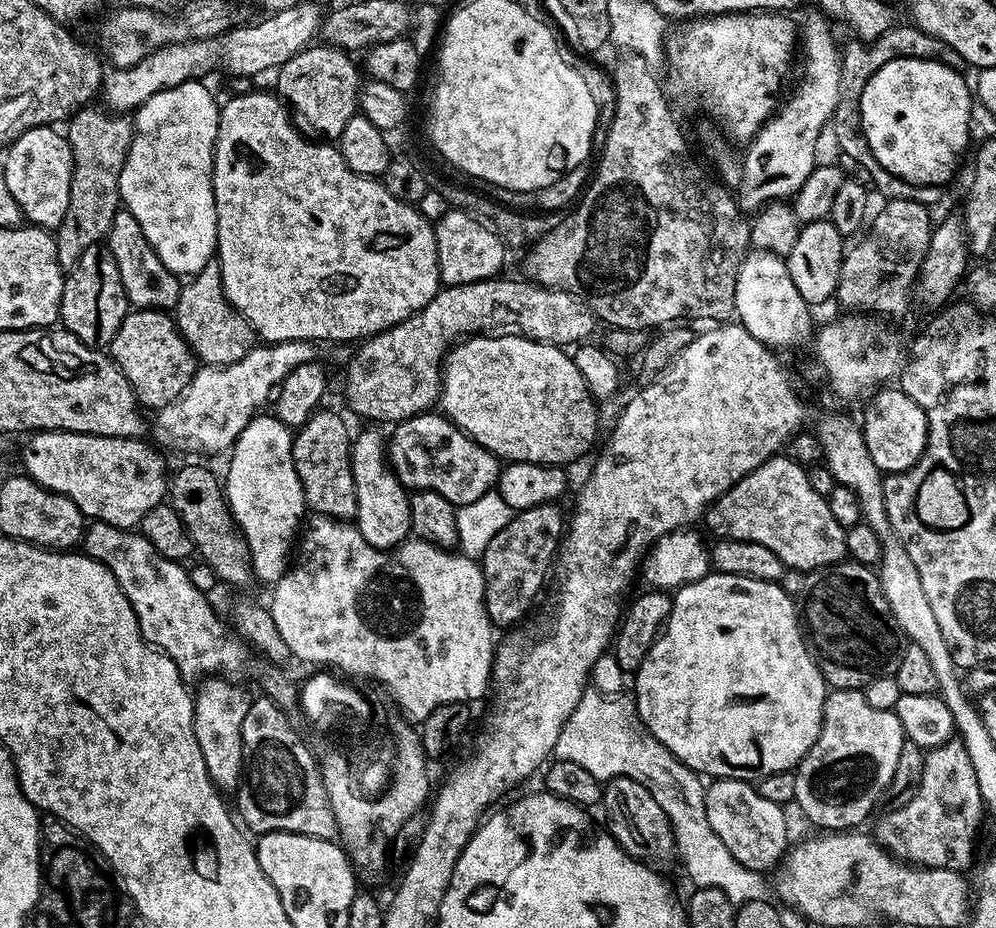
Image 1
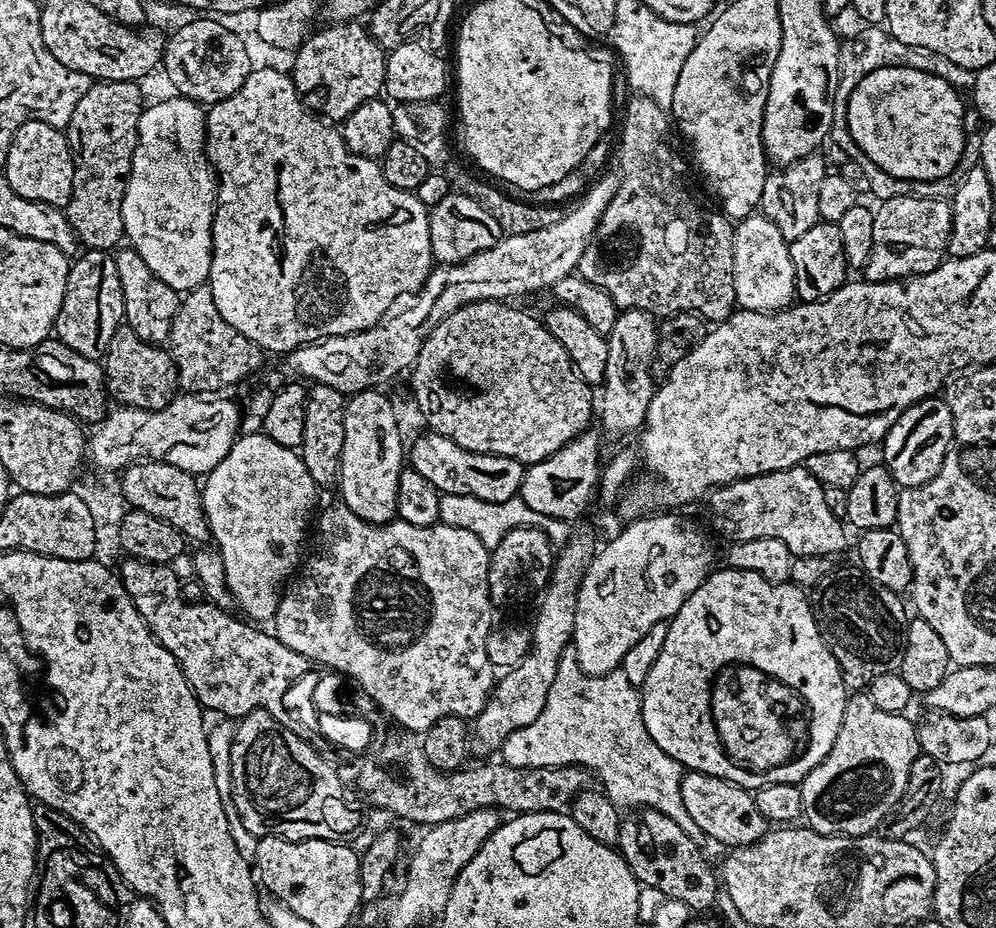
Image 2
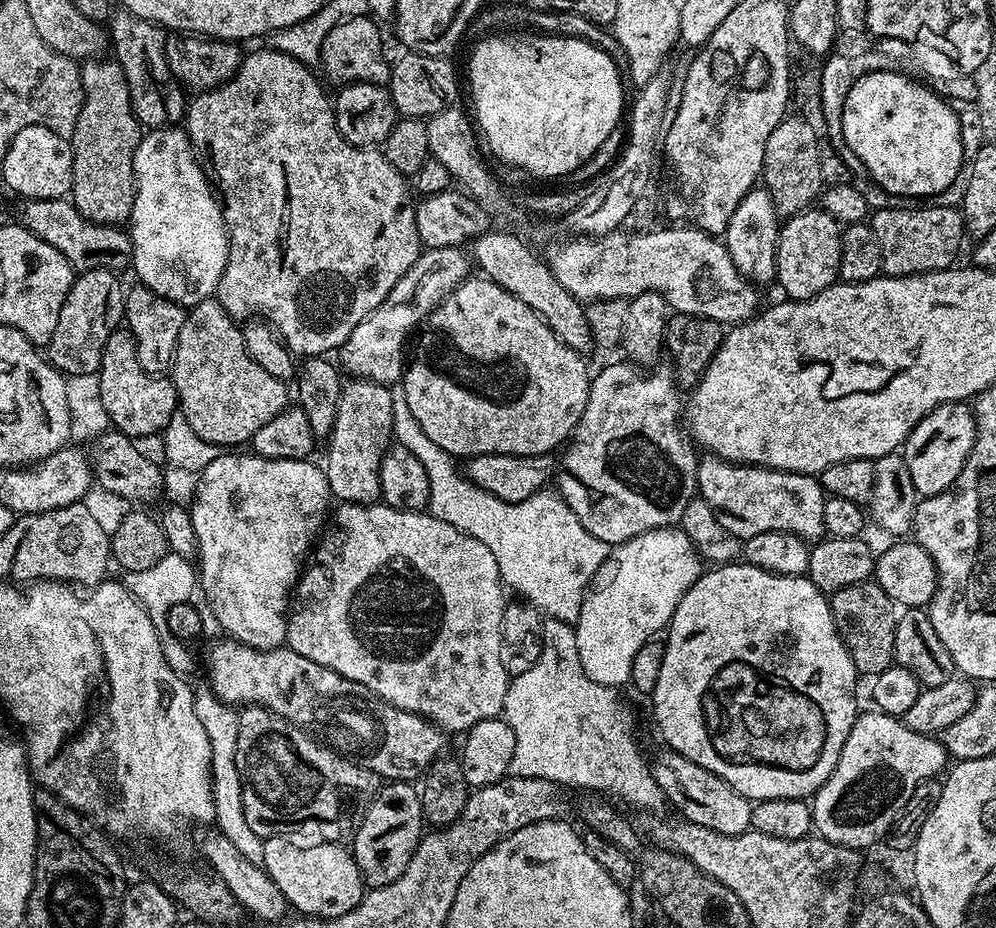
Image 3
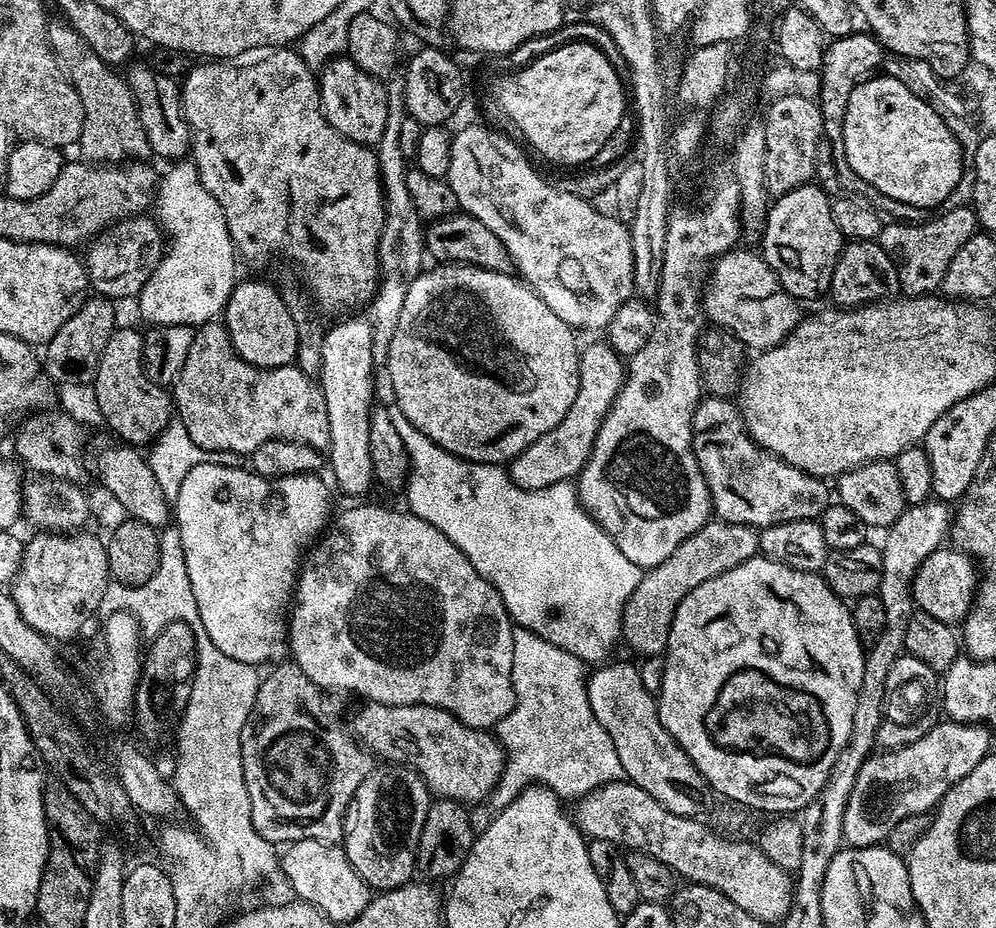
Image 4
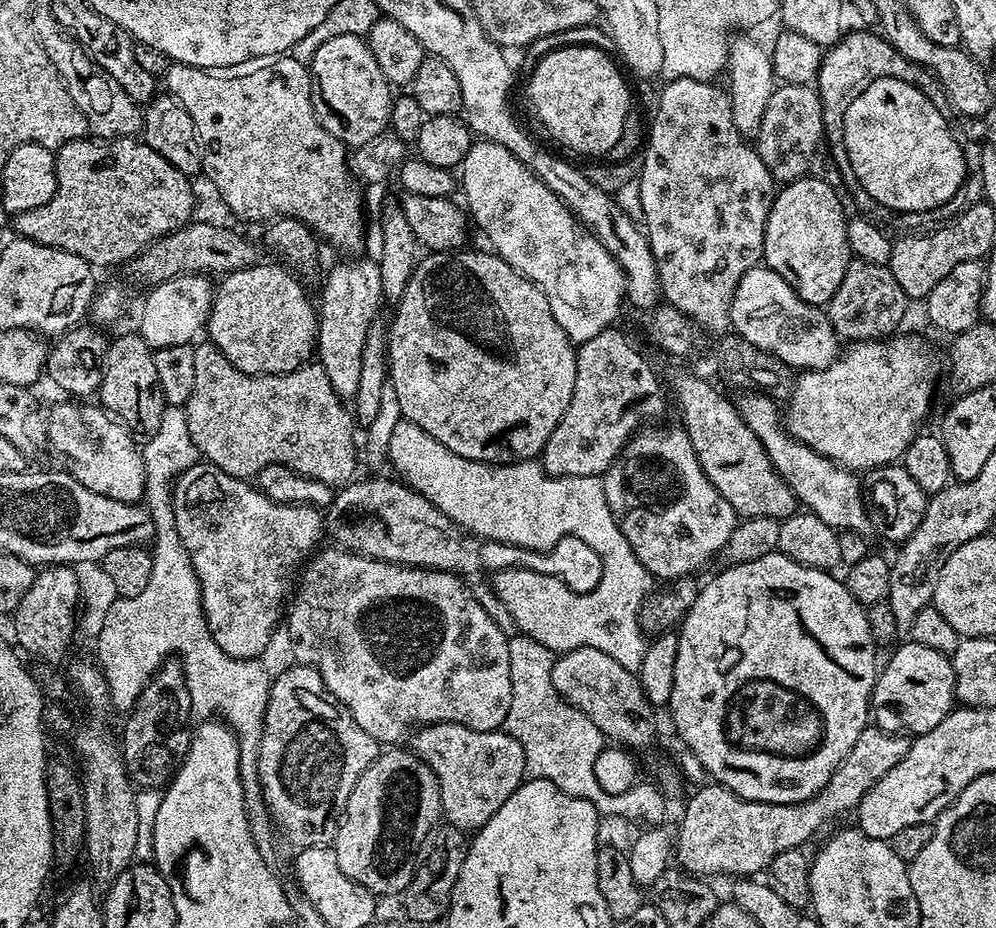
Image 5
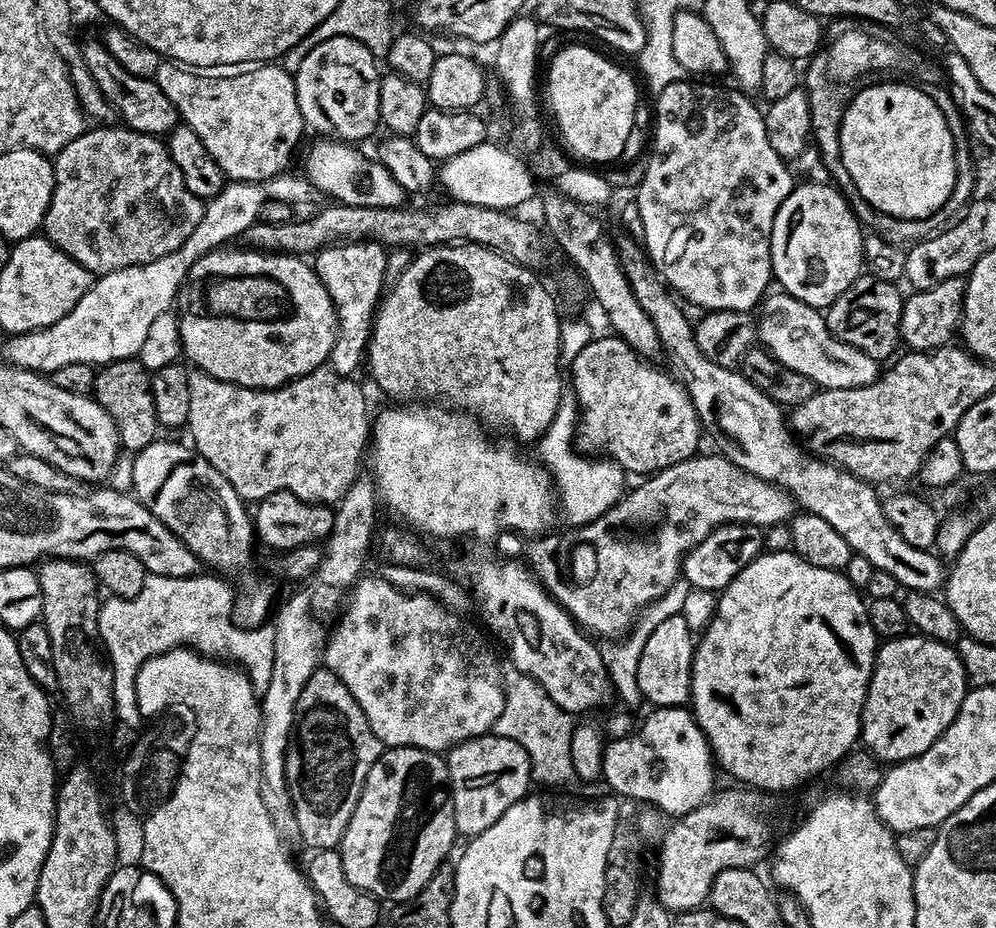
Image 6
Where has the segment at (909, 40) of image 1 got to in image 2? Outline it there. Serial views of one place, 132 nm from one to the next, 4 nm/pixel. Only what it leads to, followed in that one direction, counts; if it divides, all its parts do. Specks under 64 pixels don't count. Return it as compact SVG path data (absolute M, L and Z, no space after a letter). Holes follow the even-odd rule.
M867 25L861 27L862 30L841 41L839 48L838 70L839 80L833 88L832 95L832 122L829 132L829 141L835 143L837 148L843 155L854 158L858 166L862 168L864 179L868 184L871 192L876 196L877 201L889 200L896 197L914 197L914 196L930 196L950 198L954 194L954 190L958 190L958 186L964 180L964 175L970 170L974 170L980 163L980 150L976 146L966 146L962 150L962 154L958 158L958 166L950 174L946 174L937 180L912 180L912 179L896 179L892 175L882 171L876 163L870 162L861 148L853 140L853 136L849 132L848 124L848 104L850 94L857 88L858 83L866 77L867 74L873 73L876 69L882 68L900 68L908 67L908 56L910 58L922 58L922 54L910 54L908 48L904 48L904 42L898 41L893 35L887 32L885 27L881 25Z

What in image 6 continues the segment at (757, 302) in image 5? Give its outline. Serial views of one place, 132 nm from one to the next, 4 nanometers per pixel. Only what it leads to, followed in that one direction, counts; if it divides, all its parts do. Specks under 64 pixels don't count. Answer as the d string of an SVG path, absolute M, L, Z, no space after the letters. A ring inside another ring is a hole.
M772 290L760 301L759 312L760 316L755 317L759 343L779 364L806 374L821 389L857 388L880 379L881 365L870 354L862 354L862 350L833 336L827 319L817 309L806 306L806 302L798 302L798 298L783 290Z

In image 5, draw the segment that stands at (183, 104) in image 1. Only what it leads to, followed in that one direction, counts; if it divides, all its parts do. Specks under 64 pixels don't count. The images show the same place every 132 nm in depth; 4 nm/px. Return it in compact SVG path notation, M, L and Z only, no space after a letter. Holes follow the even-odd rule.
M189 274L186 276L175 276L172 280L167 280L155 285L152 292L144 300L144 305L140 308L140 328L138 334L145 340L153 350L165 348L166 346L178 346L179 344L192 344L197 339L196 335L201 335L202 329L207 325L208 315L212 309L212 298L214 295L214 284L207 275Z

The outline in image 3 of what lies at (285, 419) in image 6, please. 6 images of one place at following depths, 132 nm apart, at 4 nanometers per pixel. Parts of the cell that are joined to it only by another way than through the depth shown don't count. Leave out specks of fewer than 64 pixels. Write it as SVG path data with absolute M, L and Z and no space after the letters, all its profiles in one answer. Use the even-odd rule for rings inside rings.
M215 298L203 300L202 302L191 305L191 307L187 309L184 321L182 322L182 330L178 333L178 346L172 359L170 379L172 385L176 388L179 415L186 418L190 430L194 430L194 434L198 434L198 438L202 438L211 444L219 444L221 446L227 446L227 444L247 445L249 441L251 441L252 436L258 434L258 430L262 430L262 426L266 426L266 422L270 422L270 418L274 418L274 414L278 414L282 409L289 407L290 404L289 385L283 380L274 378L268 371L262 370L262 366L258 366L258 362L254 362L254 358L250 358L250 354L244 345L244 334L241 325L232 319L232 315L224 309L222 302Z

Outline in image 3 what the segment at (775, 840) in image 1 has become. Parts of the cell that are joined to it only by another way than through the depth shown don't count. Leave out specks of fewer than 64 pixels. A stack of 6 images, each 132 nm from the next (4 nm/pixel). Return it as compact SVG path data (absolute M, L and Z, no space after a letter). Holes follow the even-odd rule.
M671 750L663 751L657 754L656 761L651 761L652 777L656 779L662 790L665 801L669 805L673 804L680 811L677 813L683 819L689 820L692 824L698 826L706 826L706 830L714 830L718 834L730 834L731 836L737 836L751 829L753 801L746 799L742 794L738 794L738 790L731 788L722 778L718 778L710 770L690 762L682 754Z

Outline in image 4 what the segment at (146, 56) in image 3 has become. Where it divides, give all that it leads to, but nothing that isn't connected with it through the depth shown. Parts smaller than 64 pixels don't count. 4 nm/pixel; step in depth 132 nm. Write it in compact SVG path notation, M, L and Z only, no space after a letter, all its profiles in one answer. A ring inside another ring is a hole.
M151 63L135 64L127 69L129 72L126 72L126 79L136 103L136 113L142 122L142 130L146 130L146 142L151 155L161 156L162 159L168 160L167 162L187 157L192 146L192 132L188 129L184 104L180 100L181 85L173 77L153 68Z

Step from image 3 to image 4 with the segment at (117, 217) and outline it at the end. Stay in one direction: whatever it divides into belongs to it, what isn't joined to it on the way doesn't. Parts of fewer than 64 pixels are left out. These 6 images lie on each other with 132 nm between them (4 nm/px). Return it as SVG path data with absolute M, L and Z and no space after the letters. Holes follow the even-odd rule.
M55 19L48 20L48 45L52 47L52 53L68 75L68 80L76 87L78 98L82 98L84 121L78 141L78 149L84 155L81 157L97 166L143 161L150 149L127 79L121 73L119 76L116 73L119 71L113 65L102 62L102 58L98 58L98 54L86 46L86 38L82 38L78 30L71 28L63 19Z

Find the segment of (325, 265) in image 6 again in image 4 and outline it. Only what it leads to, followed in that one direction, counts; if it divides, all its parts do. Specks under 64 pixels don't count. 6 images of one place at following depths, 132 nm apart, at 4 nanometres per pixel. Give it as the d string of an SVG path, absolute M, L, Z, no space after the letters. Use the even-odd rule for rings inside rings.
M348 314L337 320L340 321L324 333L318 377L326 398L326 418L330 418L326 460L330 468L332 464L332 476L337 486L348 496L360 496L374 488L370 466L370 414L376 391L374 373L378 367L371 357L372 326L369 317Z

